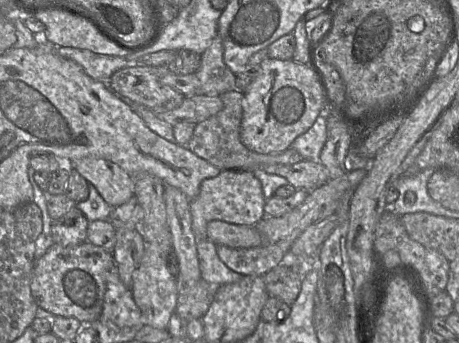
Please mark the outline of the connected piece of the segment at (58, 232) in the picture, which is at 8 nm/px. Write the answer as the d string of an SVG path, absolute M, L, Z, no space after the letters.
M75 206L63 218L53 221L51 235L54 243L73 246L86 242L88 224L86 216Z

